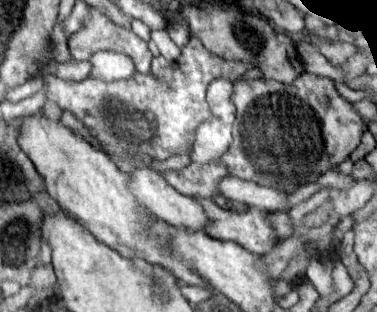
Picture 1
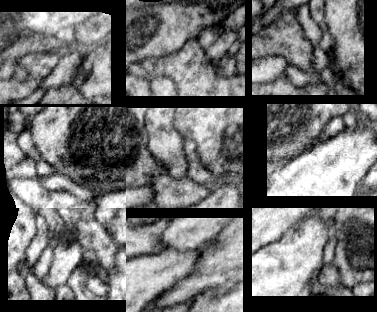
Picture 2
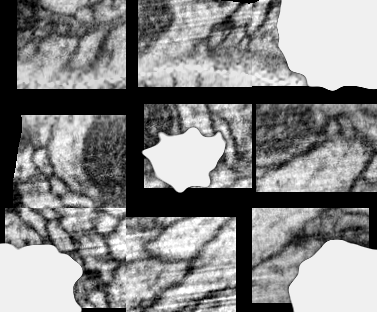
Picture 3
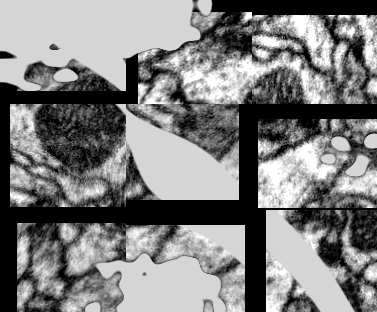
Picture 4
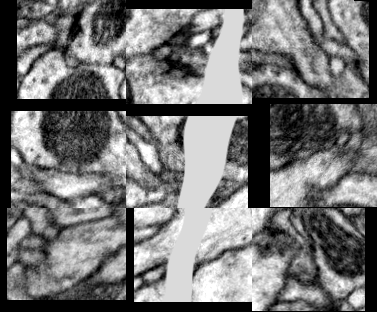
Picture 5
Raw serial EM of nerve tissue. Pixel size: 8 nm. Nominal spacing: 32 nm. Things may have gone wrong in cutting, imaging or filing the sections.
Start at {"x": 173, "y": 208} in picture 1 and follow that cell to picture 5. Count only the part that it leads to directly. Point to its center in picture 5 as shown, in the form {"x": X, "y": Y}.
{"x": 148, "y": 208}

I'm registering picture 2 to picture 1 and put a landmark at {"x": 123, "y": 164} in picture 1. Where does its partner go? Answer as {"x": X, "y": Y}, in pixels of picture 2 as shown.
{"x": 277, "y": 164}

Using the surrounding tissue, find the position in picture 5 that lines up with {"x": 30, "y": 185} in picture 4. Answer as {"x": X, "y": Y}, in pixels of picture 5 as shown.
{"x": 17, "y": 184}

